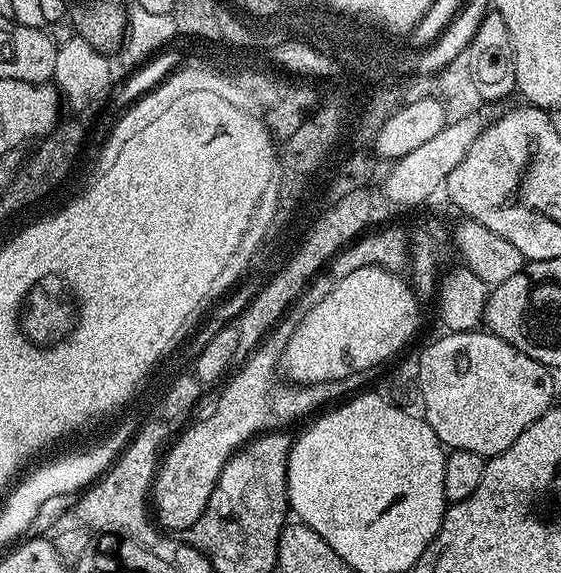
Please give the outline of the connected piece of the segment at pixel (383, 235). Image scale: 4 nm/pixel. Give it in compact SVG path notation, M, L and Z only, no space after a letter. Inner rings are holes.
M398 227L378 230L371 230L355 239L330 260L328 272L330 271L331 279L326 276L326 273L319 273L310 280L306 290L295 299L289 311L282 316L278 326L253 351L249 352L247 359L250 360L238 372L234 371L229 376L230 384L223 389L214 412L207 419L192 424L178 440L175 438L169 444L170 452L167 455L165 452L152 484L152 507L156 512L157 522L167 532L181 533L188 530L196 521L196 517L204 513L204 505L208 505L208 497L212 497L212 489L224 465L239 447L249 443L256 435L275 429L289 428L289 423L294 423L305 415L313 416L319 409L335 401L345 400L351 394L349 393L351 384L346 381L281 387L280 384L274 383L274 374L279 374L282 352L286 350L296 325L304 321L304 317L317 303L328 297L335 281L348 277L348 273L356 273L356 269L365 267L383 267L398 273L407 266L409 257L407 232L401 231ZM325 403L330 404L325 405ZM317 407L322 408L317 409Z

